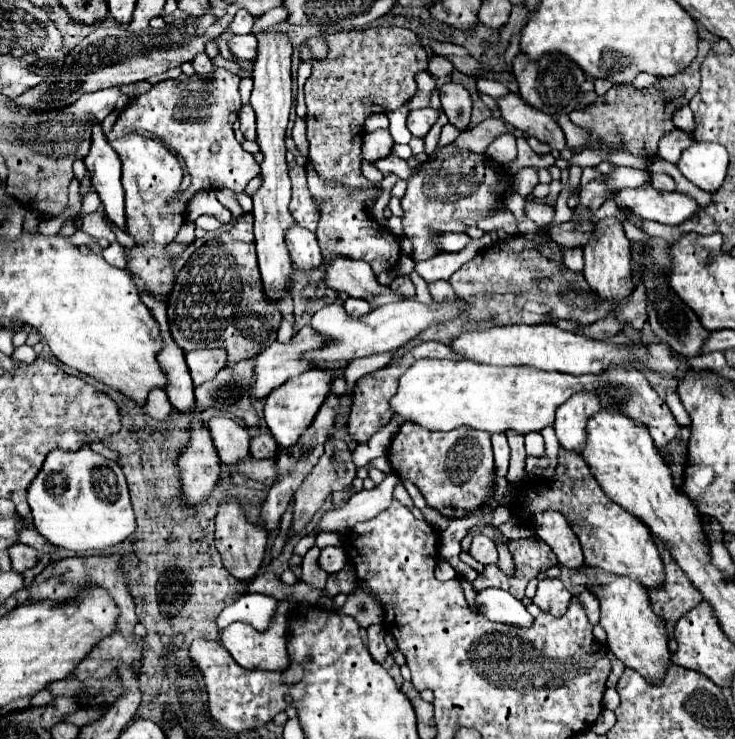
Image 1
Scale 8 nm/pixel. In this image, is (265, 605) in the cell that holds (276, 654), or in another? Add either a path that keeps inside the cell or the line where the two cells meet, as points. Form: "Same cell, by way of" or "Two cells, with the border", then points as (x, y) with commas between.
Two cells, with the border (221, 631), (230, 626), (230, 624), (239, 621), (254, 626), (260, 632), (267, 630), (272, 616), (275, 614), (277, 601)

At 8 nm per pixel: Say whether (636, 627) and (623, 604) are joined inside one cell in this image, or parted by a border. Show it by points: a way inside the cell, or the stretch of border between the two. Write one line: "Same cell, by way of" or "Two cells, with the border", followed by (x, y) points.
Same cell, by way of (634, 616)

